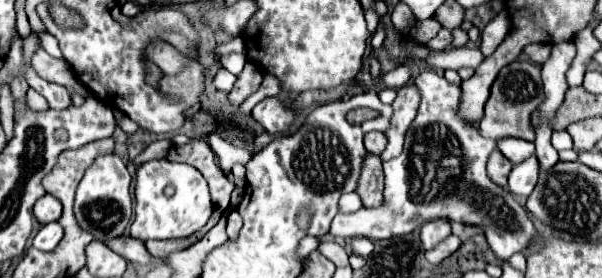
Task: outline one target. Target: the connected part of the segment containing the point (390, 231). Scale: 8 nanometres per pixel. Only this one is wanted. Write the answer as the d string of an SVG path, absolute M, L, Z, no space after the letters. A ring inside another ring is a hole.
M433 70L421 72L415 78L415 86L421 92L421 104L419 104L415 120L411 122L411 126L407 130L403 152L397 158L383 162L385 204L379 208L359 208L357 212L351 212L351 214L337 212L337 216L333 218L329 234L331 236L343 236L343 238L363 236L369 240L385 240L385 238L405 236L425 222L445 218L451 222L481 228L497 258L511 258L515 252L525 250L531 244L531 240L535 238L535 226L529 220L527 210L517 204L513 194L509 190L497 186L487 176L487 160L495 148L495 142L483 138L479 128L473 122L467 122L459 116L461 86L447 82L443 76L439 76Z

